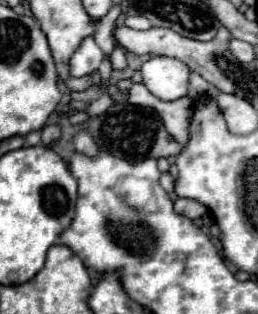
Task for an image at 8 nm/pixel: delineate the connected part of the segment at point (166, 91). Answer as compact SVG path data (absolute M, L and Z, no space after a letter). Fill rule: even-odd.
M151 57L141 65L143 85L161 101L175 101L187 95L189 67L173 57Z

